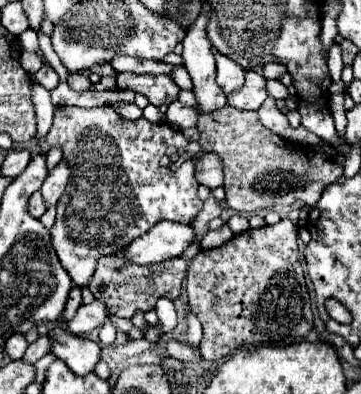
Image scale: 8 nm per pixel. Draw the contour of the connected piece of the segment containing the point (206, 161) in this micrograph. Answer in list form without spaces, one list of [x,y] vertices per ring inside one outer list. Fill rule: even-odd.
[[[202,154],[198,158],[196,166],[196,178],[200,184],[208,188],[218,188],[224,184],[224,174],[222,174],[222,158],[218,154]]]

